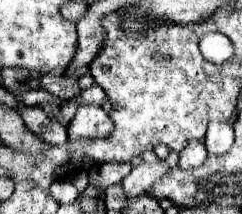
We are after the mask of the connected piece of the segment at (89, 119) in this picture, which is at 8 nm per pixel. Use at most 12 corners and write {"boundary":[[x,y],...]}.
{"boundary":[[80,106],[70,140],[106,138],[114,122],[100,106]]}

